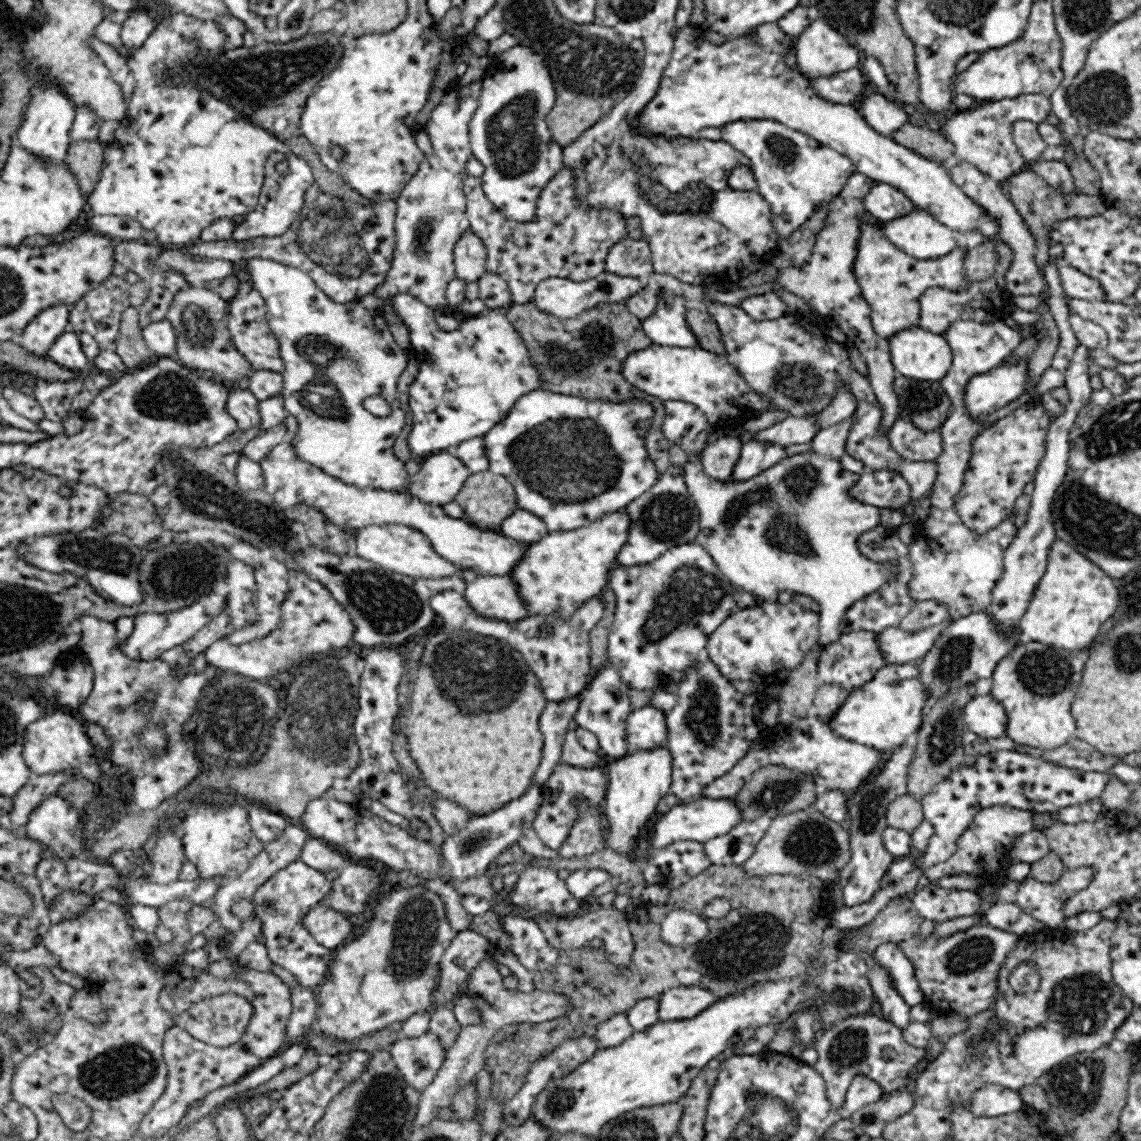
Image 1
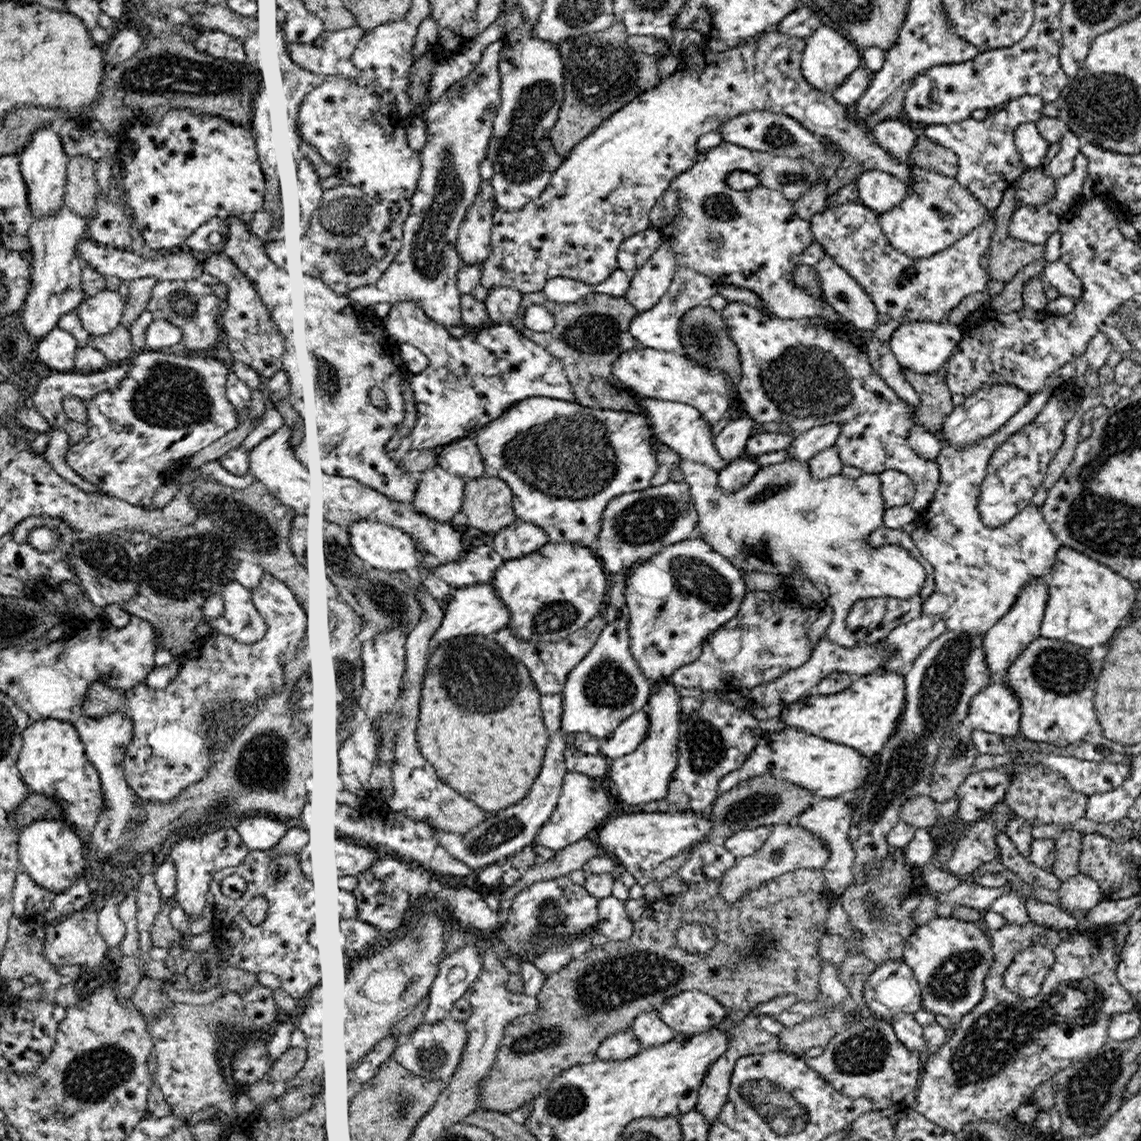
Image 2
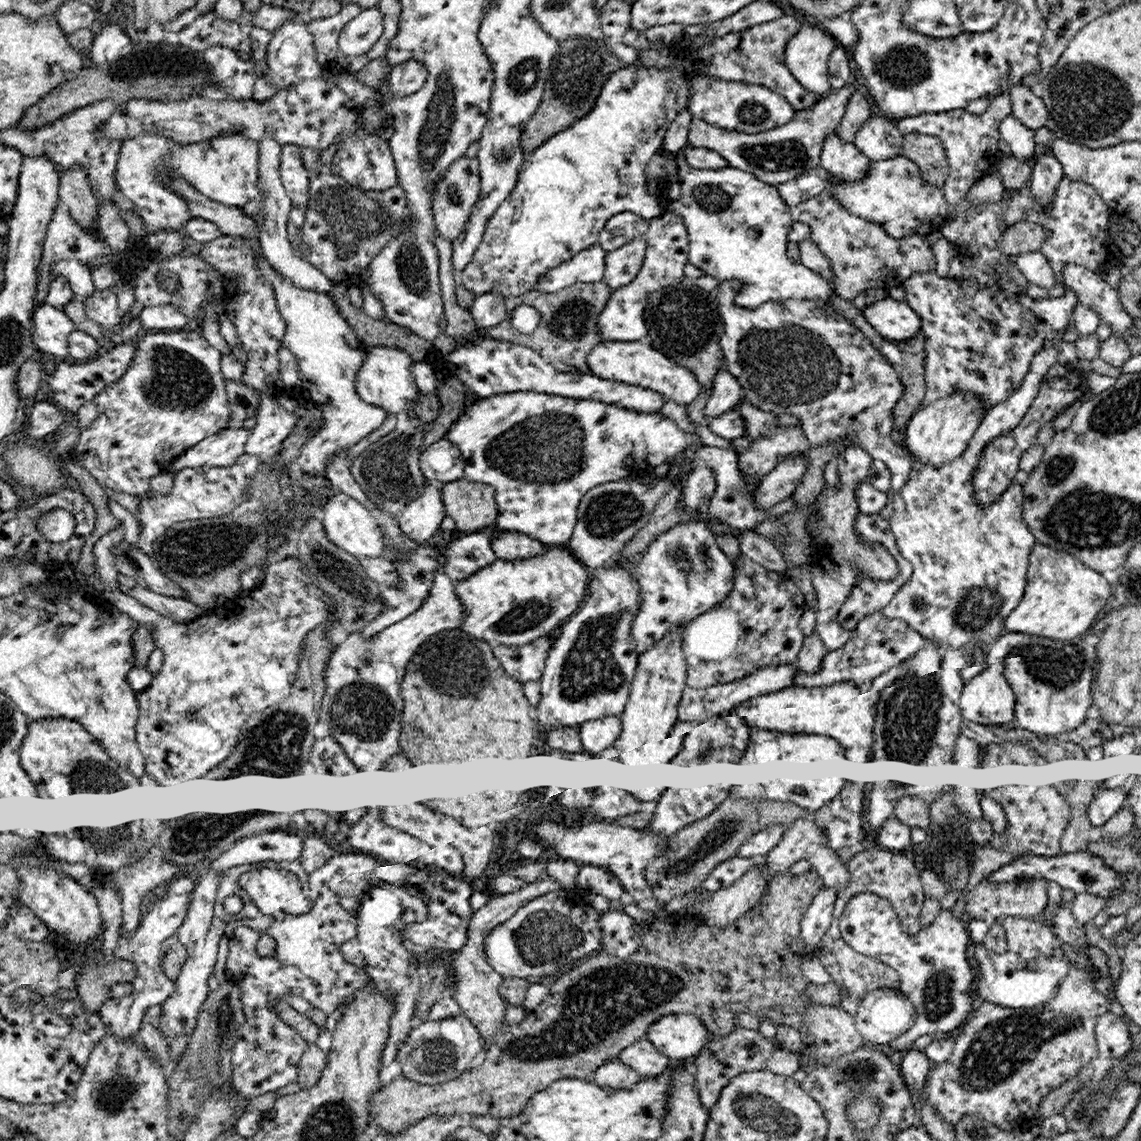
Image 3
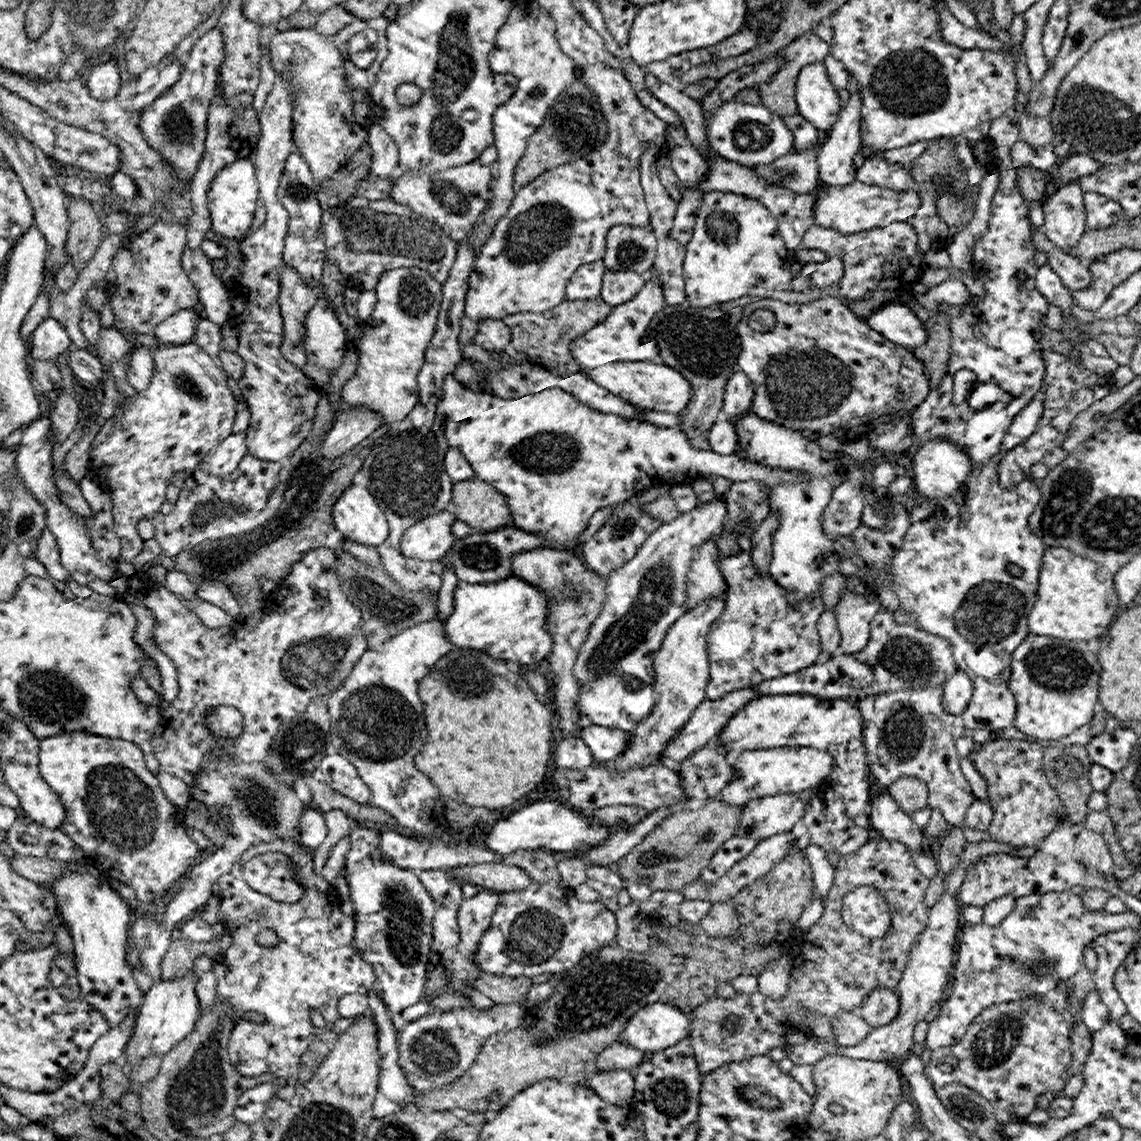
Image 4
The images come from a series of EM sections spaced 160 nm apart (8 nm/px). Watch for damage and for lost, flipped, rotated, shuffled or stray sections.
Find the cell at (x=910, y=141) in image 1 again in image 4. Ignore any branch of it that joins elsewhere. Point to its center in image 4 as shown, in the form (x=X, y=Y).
(x=941, y=181)

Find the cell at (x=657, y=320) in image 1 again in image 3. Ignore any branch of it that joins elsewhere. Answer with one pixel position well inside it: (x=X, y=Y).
(x=624, y=319)

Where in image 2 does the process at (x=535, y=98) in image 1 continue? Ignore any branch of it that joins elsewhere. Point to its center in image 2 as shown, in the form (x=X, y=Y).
(x=523, y=158)

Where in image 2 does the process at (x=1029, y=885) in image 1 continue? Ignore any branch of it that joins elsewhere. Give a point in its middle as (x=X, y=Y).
(x=1080, y=893)

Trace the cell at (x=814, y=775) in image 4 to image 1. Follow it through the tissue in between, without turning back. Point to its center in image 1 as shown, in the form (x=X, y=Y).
(x=808, y=746)

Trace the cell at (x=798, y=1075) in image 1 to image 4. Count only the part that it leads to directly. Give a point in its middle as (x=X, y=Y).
(x=748, y=1109)

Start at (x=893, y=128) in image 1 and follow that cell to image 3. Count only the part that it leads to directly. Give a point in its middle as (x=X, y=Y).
(x=881, y=138)

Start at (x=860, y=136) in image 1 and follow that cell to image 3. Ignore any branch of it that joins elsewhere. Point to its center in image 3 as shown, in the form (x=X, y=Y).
(x=567, y=191)

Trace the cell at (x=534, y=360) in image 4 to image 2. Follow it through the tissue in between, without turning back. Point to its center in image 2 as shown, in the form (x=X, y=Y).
(x=590, y=336)

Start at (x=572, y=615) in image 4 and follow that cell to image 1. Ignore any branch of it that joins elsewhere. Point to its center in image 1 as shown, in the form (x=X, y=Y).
(x=522, y=527)

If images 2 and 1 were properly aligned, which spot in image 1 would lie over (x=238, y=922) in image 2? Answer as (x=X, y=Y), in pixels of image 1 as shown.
(x=249, y=921)

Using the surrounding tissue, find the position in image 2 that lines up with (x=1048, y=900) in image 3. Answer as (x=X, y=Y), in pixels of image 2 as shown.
(x=1051, y=890)

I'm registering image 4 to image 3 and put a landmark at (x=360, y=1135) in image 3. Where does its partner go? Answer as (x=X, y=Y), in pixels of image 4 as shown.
(x=359, y=1129)

